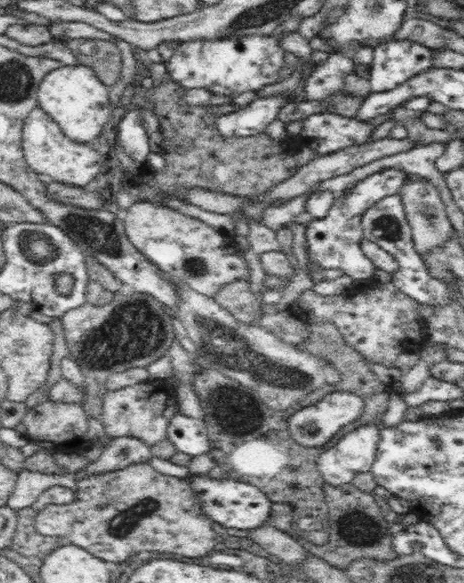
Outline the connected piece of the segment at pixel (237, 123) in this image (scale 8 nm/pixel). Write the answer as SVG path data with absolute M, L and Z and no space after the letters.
M289 96L258 97L238 111L222 114L215 119L215 128L224 137L250 137L261 133L276 119Z

